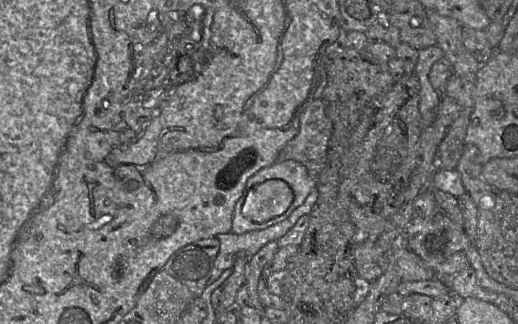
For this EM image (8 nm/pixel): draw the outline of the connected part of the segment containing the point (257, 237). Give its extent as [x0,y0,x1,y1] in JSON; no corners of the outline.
[209,187,319,284]

